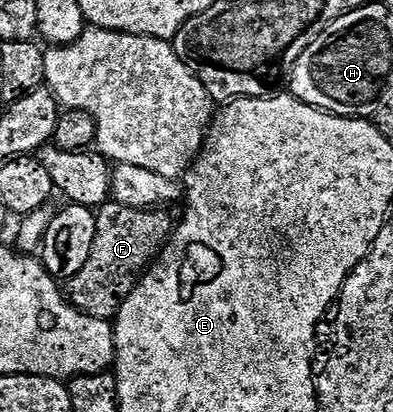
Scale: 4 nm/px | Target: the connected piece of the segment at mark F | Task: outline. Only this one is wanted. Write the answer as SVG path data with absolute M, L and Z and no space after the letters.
M108 201L96 208L95 245L87 265L75 277L67 280L67 298L73 306L96 319L112 320L129 289L139 276L156 260L170 234L170 224L160 219L156 210L131 208Z

